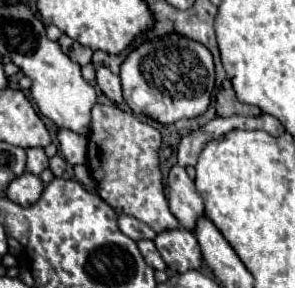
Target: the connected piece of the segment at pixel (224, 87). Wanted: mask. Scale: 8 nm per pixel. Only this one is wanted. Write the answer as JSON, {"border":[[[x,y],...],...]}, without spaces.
{"border":[[[225,80],[217,92],[217,116],[233,116],[233,114],[241,114],[241,116],[259,116],[261,110],[257,106],[251,104],[243,104],[237,100],[235,90],[231,86],[229,80]]]}

